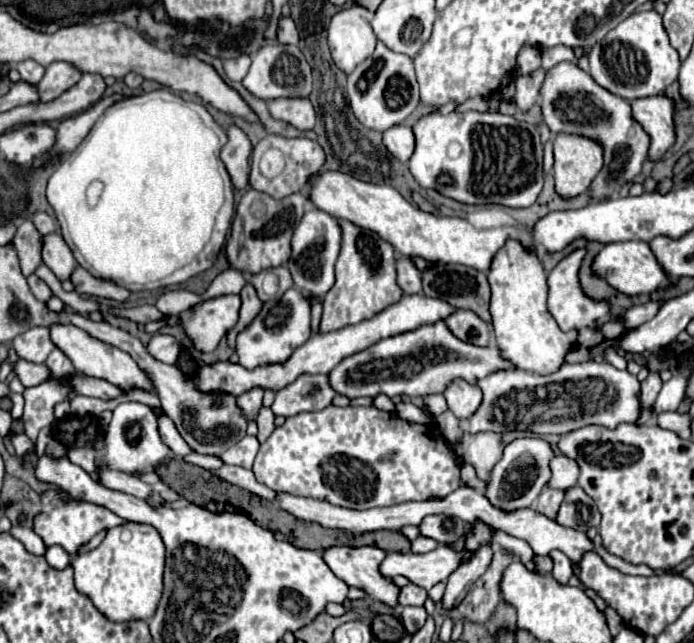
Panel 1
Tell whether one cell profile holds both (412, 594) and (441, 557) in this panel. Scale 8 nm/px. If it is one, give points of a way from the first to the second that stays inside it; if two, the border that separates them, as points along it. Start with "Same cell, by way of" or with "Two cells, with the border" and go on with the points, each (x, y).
Two cells, with the border (410, 584), (419, 585), (419, 587), (424, 587), (426, 590), (428, 590)

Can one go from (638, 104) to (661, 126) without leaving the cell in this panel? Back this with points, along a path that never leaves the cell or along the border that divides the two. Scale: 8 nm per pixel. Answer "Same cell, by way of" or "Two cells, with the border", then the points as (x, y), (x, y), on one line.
Same cell, by way of (655, 112)

